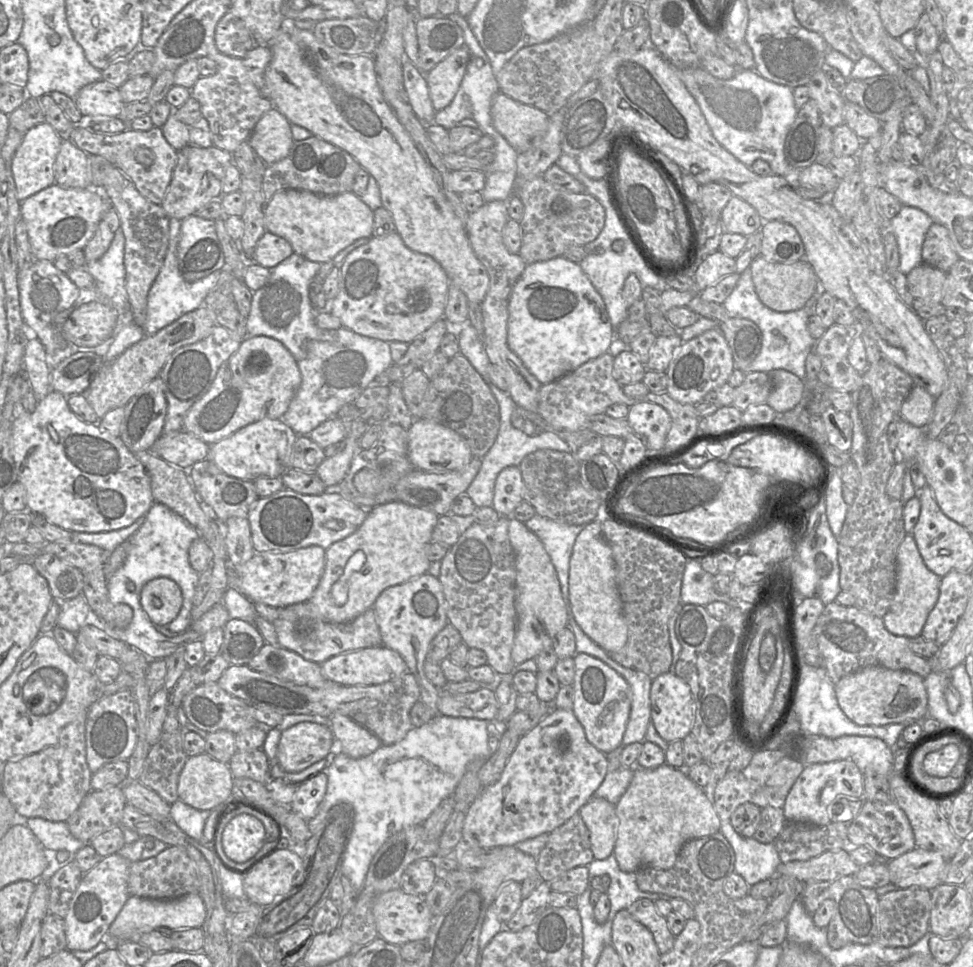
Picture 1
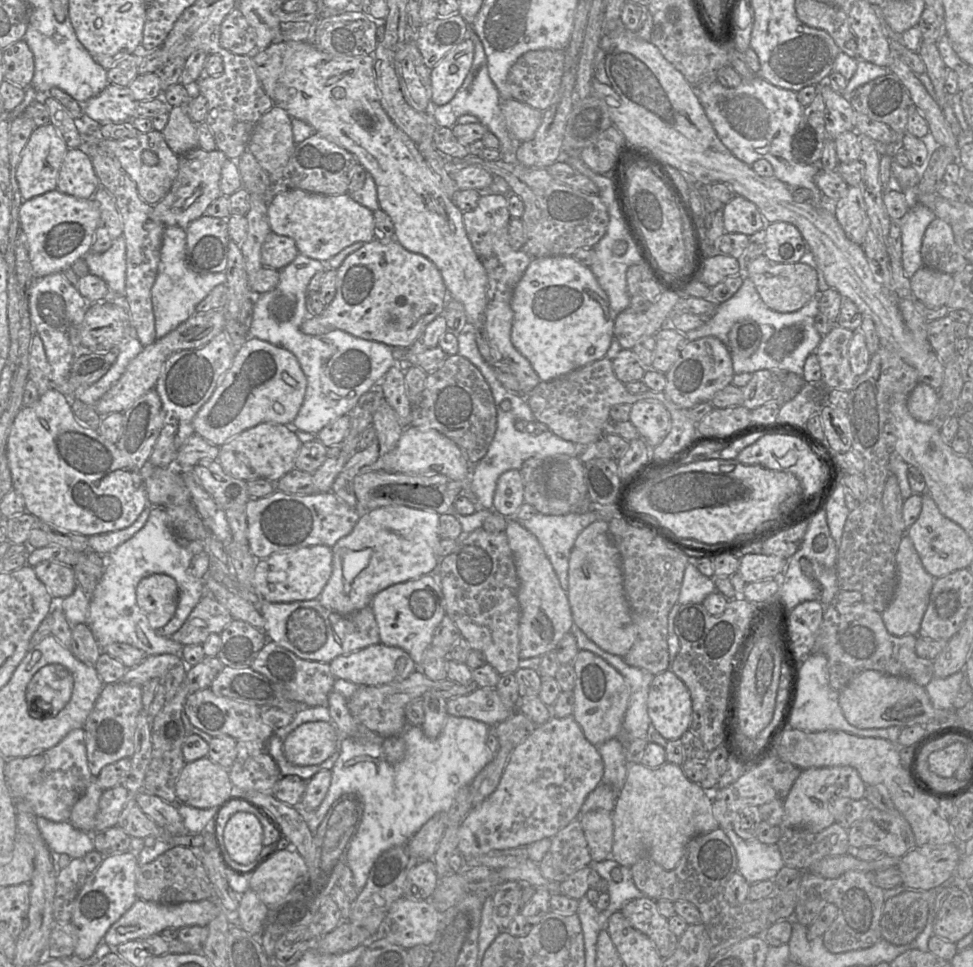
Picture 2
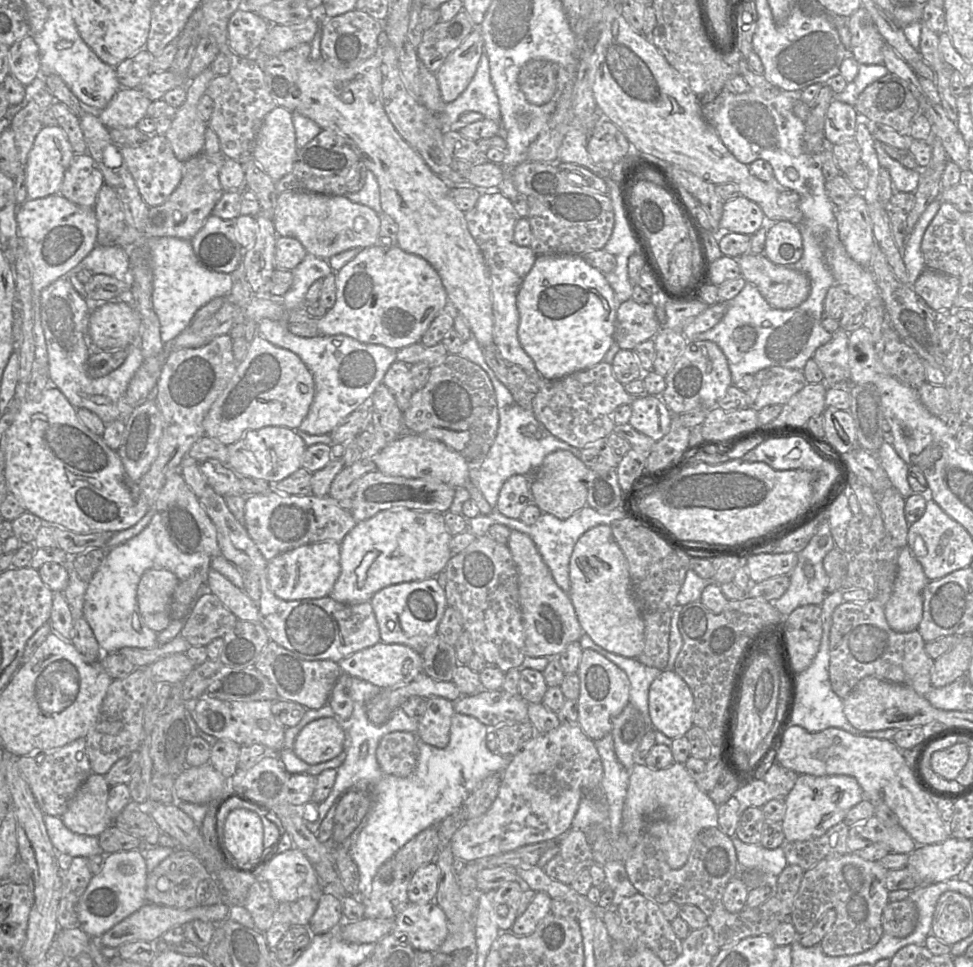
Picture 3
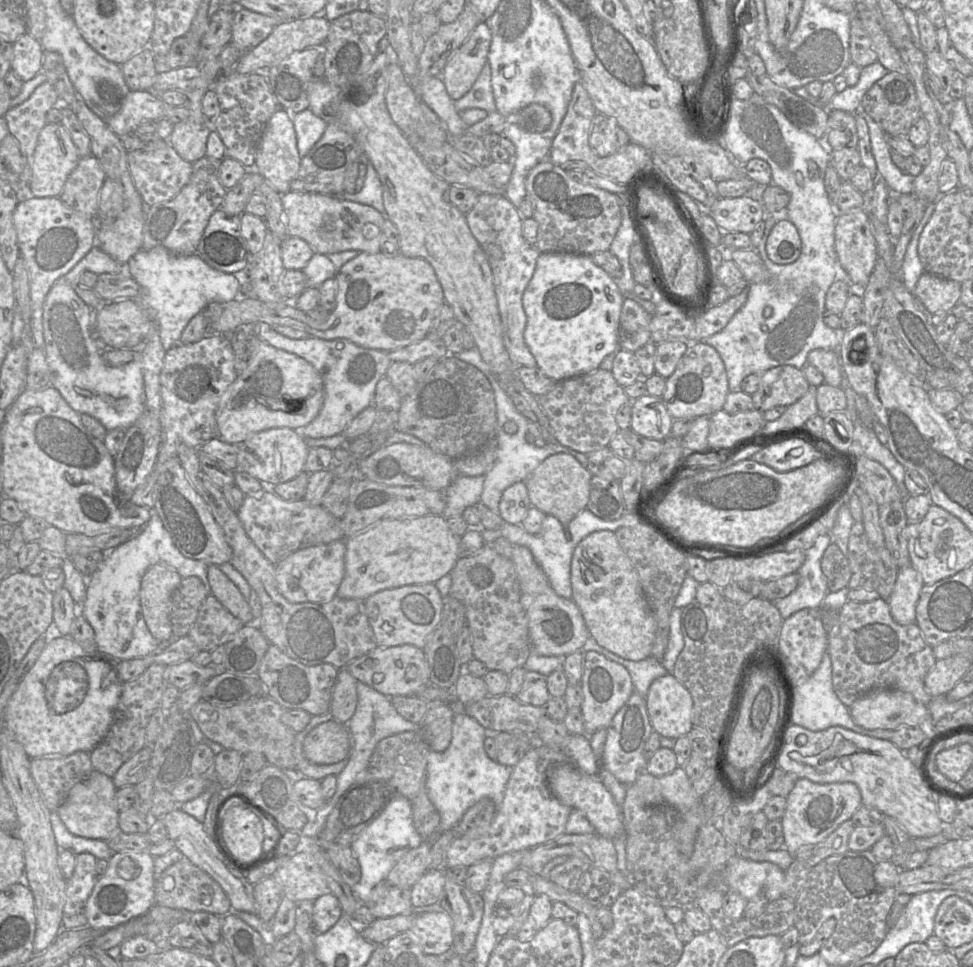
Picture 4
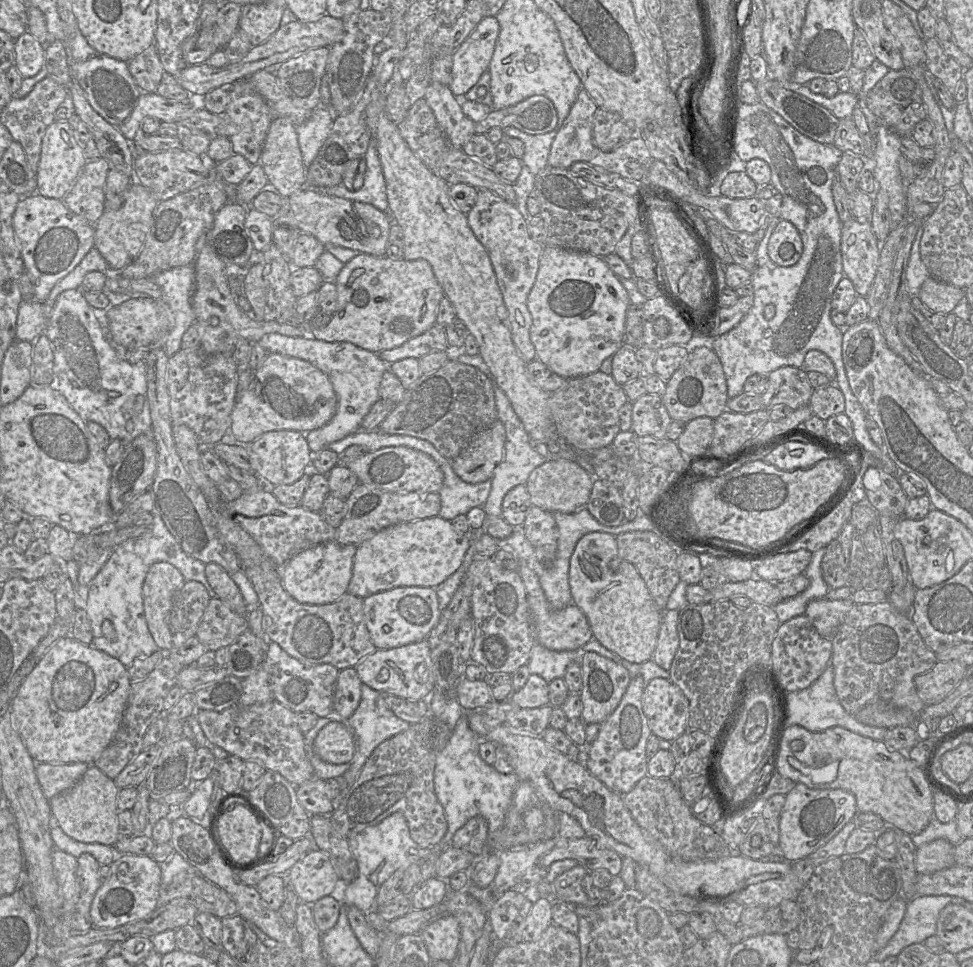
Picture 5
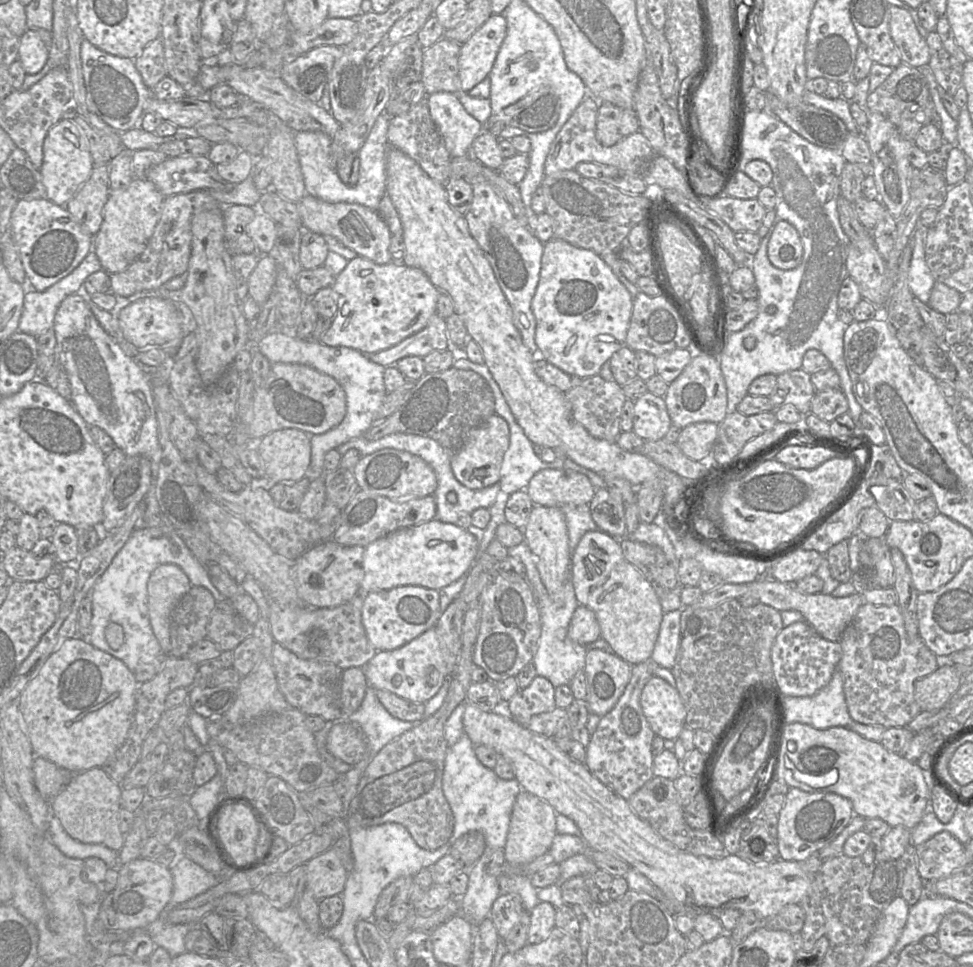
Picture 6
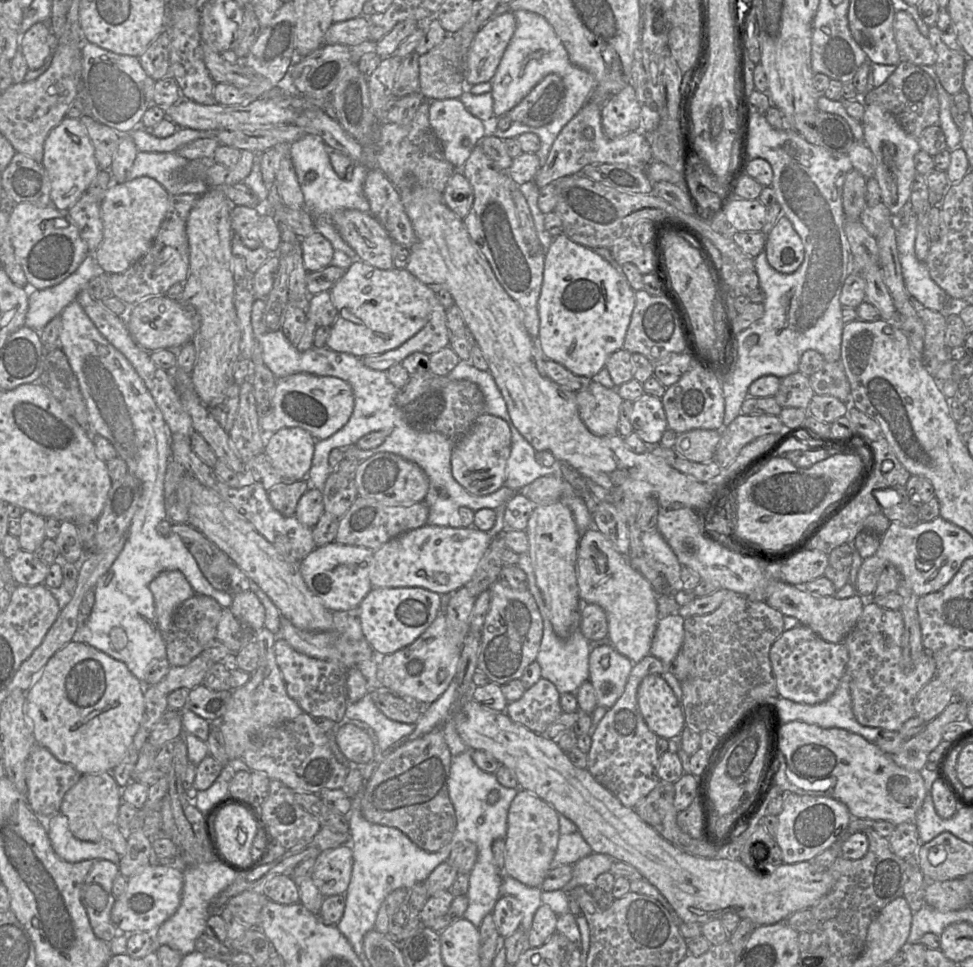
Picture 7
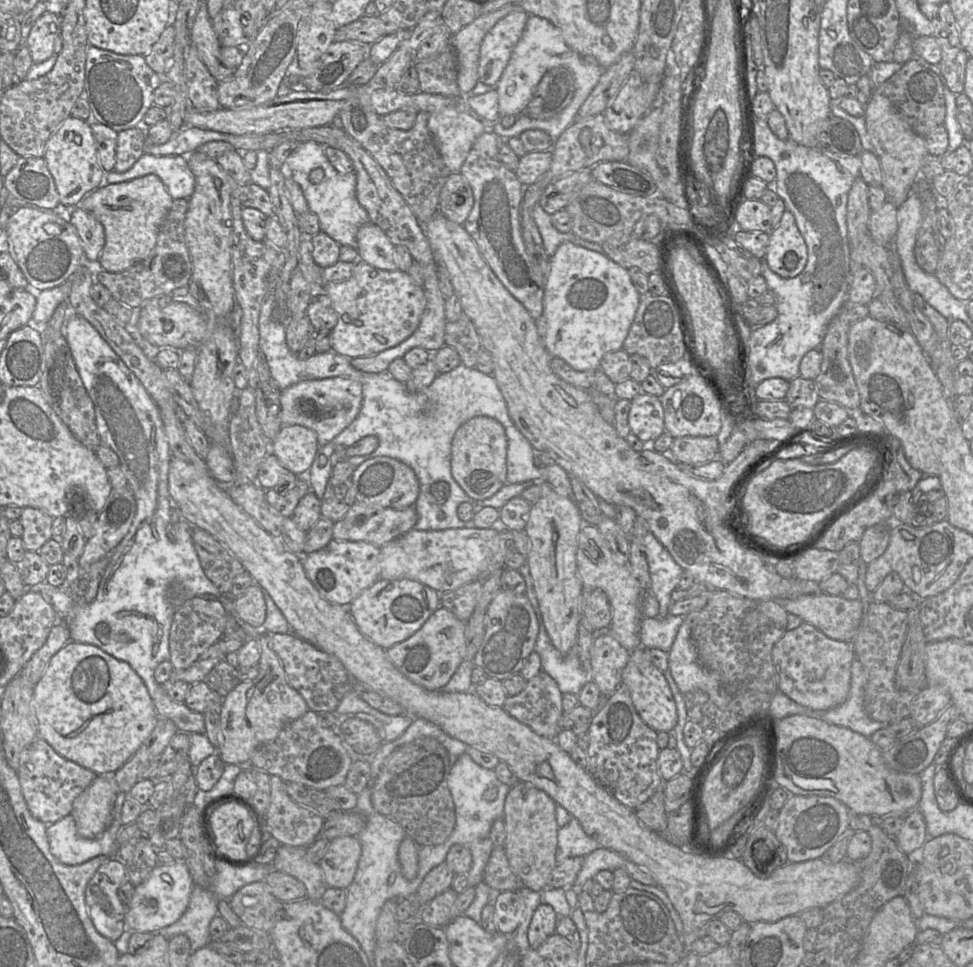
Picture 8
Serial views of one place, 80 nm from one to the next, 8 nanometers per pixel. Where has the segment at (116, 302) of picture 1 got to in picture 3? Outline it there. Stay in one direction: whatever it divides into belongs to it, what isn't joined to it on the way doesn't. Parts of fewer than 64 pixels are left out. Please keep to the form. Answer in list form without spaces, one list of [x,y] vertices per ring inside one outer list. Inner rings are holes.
[[[97,244],[95,248],[68,274],[75,275],[82,269],[89,270],[93,275],[105,274],[123,281],[130,286],[130,262],[128,250],[116,244]]]

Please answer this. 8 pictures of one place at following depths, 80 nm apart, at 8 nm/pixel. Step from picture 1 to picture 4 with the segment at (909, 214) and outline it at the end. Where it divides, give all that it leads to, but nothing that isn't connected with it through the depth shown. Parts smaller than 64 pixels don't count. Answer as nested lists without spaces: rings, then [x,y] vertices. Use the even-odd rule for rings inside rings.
[[[935,202],[928,203],[924,215],[913,233],[913,236],[908,244],[902,268],[900,270],[900,280],[905,288],[913,292],[916,283],[920,276],[925,272],[918,255],[918,244],[920,235],[931,218],[935,209]]]

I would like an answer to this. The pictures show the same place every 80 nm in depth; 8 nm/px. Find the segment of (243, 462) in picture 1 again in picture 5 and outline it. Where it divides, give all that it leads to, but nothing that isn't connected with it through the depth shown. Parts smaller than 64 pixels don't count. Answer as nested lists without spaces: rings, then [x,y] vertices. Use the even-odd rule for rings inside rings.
[[[296,430],[269,431],[245,446],[248,448],[253,473],[264,477],[274,486],[294,483],[309,470],[312,462],[305,434]]]

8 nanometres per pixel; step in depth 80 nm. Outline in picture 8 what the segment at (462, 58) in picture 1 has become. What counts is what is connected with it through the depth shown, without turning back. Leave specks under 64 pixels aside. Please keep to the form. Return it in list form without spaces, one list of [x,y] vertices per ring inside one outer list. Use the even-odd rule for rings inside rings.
[[[515,11],[499,20],[484,36],[478,63],[479,82],[495,87],[525,29],[529,14]]]

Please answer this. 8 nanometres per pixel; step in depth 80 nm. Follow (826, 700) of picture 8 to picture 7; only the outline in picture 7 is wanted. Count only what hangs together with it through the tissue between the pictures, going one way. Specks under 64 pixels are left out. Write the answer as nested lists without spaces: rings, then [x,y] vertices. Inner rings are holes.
[[[802,624],[785,630],[771,646],[769,656],[779,696],[809,705],[821,703],[833,694],[849,660],[844,642],[827,642]]]

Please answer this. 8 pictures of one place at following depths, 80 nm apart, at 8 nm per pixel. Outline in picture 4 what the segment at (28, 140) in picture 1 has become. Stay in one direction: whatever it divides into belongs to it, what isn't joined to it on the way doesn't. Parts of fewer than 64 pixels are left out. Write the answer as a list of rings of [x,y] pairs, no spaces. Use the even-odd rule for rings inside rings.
[[[47,123],[38,136],[32,164],[30,194],[34,197],[59,197],[65,182],[80,160],[77,147],[61,124]]]

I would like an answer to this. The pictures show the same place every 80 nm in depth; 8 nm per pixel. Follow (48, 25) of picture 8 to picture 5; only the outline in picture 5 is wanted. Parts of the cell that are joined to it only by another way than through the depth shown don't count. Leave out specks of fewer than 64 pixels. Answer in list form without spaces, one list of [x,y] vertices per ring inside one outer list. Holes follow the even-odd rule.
[[[29,31],[15,40],[14,65],[23,78],[35,76],[45,65],[45,45]]]

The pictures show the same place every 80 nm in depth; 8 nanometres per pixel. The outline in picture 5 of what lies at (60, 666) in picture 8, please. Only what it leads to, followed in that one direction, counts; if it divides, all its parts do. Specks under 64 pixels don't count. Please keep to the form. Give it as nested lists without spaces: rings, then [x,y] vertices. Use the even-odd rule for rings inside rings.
[[[72,635],[65,636],[56,641],[44,656],[38,661],[34,669],[24,679],[18,691],[16,692],[11,705],[10,711],[14,728],[21,736],[25,747],[36,763],[48,764],[70,764],[76,762],[85,762],[92,765],[94,761],[102,754],[117,733],[122,721],[123,713],[126,707],[128,694],[132,680],[129,676],[128,669],[118,659],[109,654],[97,650],[91,645],[84,644],[75,639]]]

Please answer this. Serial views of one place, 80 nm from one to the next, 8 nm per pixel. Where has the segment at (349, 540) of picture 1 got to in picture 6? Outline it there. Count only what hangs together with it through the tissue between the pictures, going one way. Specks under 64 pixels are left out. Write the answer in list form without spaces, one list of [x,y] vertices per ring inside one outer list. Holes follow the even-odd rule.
[[[435,518],[416,526],[398,529],[364,548],[364,578],[360,594],[399,586],[440,590],[459,579],[472,566],[478,546],[478,539],[467,529]]]

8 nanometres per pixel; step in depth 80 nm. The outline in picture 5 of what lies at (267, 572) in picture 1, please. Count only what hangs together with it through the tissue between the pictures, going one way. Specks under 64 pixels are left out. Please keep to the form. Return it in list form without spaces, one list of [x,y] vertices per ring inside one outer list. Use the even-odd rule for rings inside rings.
[[[328,541],[299,552],[279,568],[284,589],[295,600],[304,604],[323,605],[336,601],[347,593],[357,546]]]

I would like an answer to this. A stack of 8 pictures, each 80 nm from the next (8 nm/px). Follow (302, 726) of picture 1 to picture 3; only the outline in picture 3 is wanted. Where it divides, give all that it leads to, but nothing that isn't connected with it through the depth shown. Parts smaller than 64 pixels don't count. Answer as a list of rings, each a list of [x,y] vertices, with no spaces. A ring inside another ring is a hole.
[[[336,717],[321,718],[300,731],[293,752],[309,765],[325,763],[346,751],[346,738],[345,725]]]

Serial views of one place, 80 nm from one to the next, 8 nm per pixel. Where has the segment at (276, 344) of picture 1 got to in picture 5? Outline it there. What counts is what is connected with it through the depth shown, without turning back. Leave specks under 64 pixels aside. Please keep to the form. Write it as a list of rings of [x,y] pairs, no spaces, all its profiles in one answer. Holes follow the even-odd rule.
[[[267,353],[262,365],[253,371],[248,388],[237,397],[231,413],[229,433],[241,445],[249,445],[269,431],[310,432],[330,421],[336,413],[337,403],[331,381],[310,362],[278,353]]]

